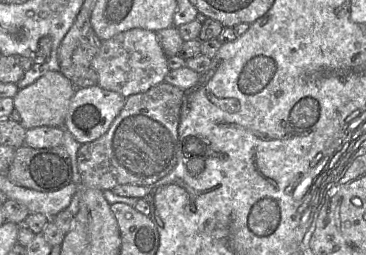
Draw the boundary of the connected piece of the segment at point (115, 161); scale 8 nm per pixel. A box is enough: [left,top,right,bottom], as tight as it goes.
[77,82,183,191]

